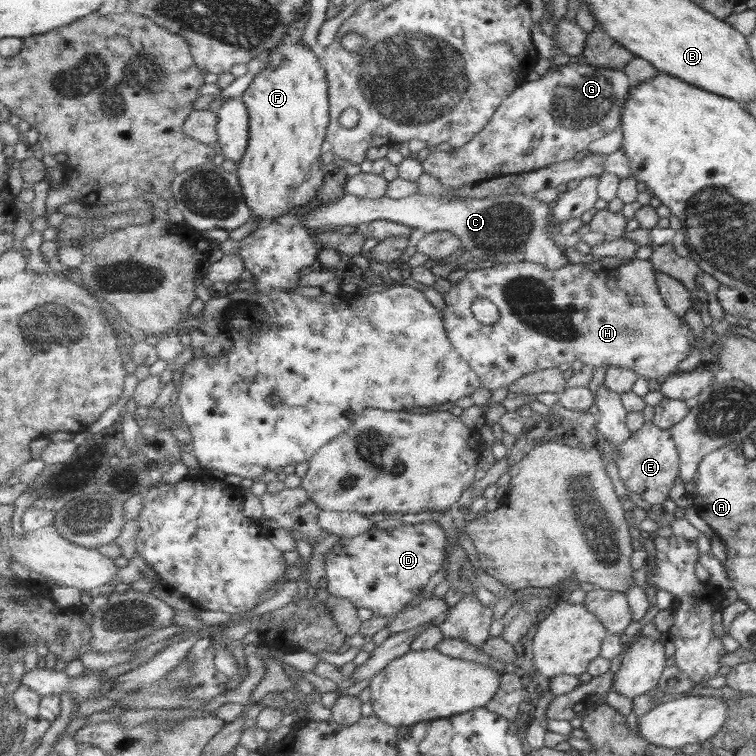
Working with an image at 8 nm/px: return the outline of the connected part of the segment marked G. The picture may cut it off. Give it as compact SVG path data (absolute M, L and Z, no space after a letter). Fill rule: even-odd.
M566 63L557 69L549 69L542 77L534 81L526 81L519 85L513 93L502 102L495 111L487 128L477 137L461 148L452 148L449 151L431 149L430 154L422 162L425 172L437 178L445 188L453 189L480 181L492 180L505 175L521 175L524 172L537 171L564 160L571 160L587 146L613 132L617 126L623 124L623 107L629 97L631 87L635 81L628 78L621 70L611 68L595 68L589 64Z

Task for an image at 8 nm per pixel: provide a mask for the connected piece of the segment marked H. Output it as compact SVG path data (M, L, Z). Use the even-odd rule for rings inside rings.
M649 259L623 261L623 263L615 269L600 268L595 271L588 268L588 266L589 263L569 263L567 266L559 268L559 270L551 270L543 264L523 261L498 263L492 267L480 269L470 266L467 276L465 276L459 284L452 285L451 290L443 296L446 304L446 308L443 311L443 318L446 320L447 335L449 335L449 339L451 339L451 342L455 345L455 349L459 351L459 354L462 354L462 357L467 359L467 362L470 362L471 368L478 374L484 387L491 390L505 388L505 386L508 387L510 384L513 384L513 382L518 381L519 378L525 377L526 374L531 374L537 370L557 367L559 364L563 364L563 362L567 362L571 365L575 360L579 360L582 364L589 364L593 367L604 366L605 368L605 366L620 366L630 368L636 378L643 376L648 380L655 380L655 382L661 384L665 378L669 377L671 374L675 374L677 371L677 364L689 356L691 346L697 348L700 352L698 346L700 338L695 338L691 329L688 328L682 320L677 319L662 302L661 294L658 292L655 270L651 262L649 262ZM477 297L488 298L489 301L497 306L500 313L500 319L497 323L485 326L485 324L481 324L481 322L473 316L471 306L473 306L473 302L475 302L475 298Z

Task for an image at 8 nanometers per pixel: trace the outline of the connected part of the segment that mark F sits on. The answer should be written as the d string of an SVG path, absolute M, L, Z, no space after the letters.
M285 40L266 57L267 67L257 73L248 88L241 95L250 110L250 141L247 152L239 162L237 176L240 179L243 195L254 215L260 217L261 225L275 222L275 217L287 215L301 206L313 202L317 191L324 183L321 171L321 154L326 149L327 131L330 125L330 82L327 71L319 56L296 41L287 44Z

